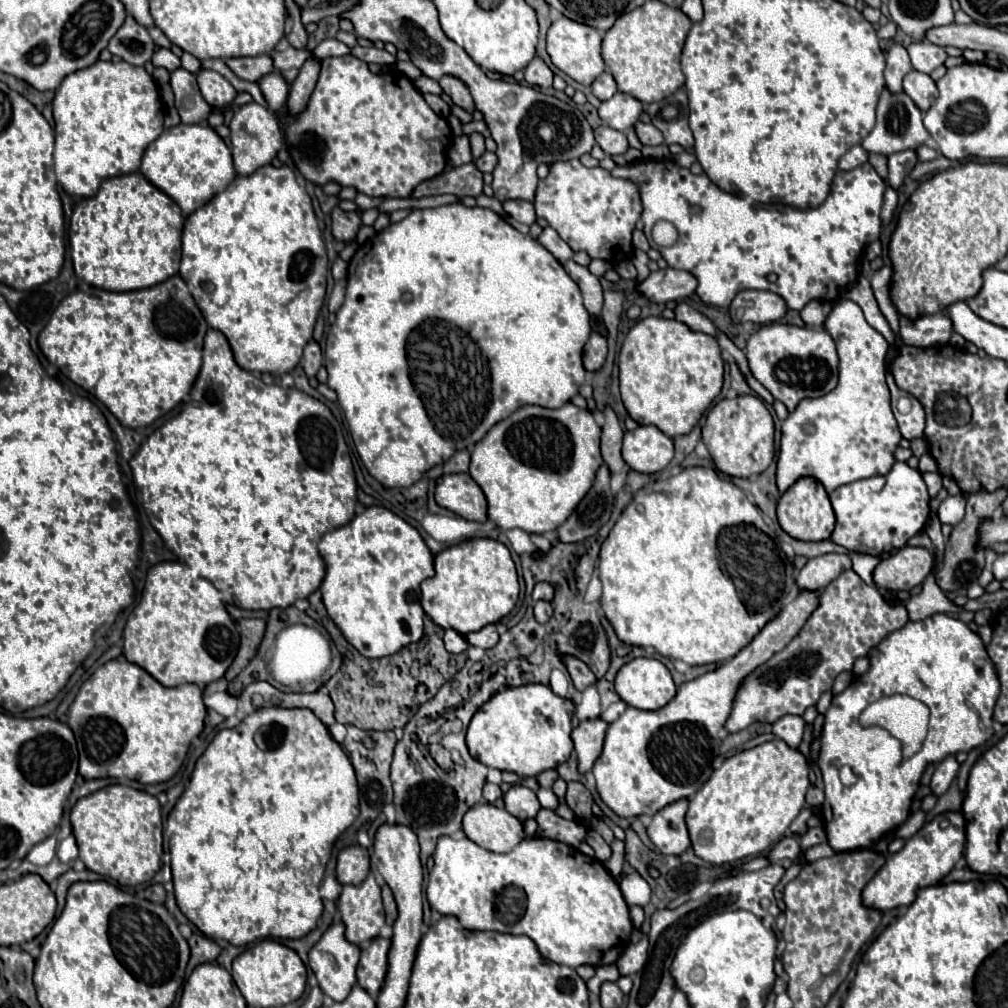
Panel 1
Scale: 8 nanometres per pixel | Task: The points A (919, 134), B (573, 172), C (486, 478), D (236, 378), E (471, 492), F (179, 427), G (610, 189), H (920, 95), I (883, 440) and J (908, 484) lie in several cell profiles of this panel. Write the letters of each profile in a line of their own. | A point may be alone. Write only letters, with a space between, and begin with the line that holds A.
A
B G
C
D F
E
H
I
J

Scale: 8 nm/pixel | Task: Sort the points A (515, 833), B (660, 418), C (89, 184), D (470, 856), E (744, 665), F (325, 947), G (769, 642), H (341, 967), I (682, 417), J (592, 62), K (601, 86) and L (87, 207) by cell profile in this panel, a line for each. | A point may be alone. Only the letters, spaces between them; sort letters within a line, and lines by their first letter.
A
B I
C
D
E G
F H
J
K
L

